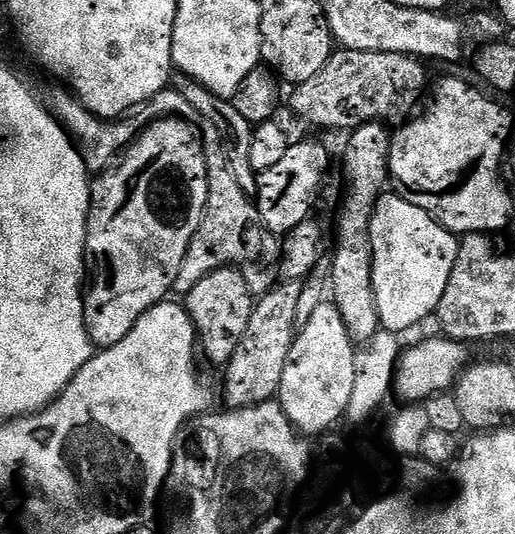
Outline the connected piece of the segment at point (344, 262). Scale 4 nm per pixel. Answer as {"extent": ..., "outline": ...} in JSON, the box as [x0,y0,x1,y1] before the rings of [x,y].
{"extent":[329,122,391,342],"outline":[[[378,122],[350,129],[343,148],[343,201],[339,204],[339,230],[335,236],[335,257],[329,260],[329,296],[341,310],[345,330],[356,342],[372,340],[381,330],[377,298],[373,294],[373,210],[388,187],[391,171],[387,163],[391,153],[388,125]]]}

